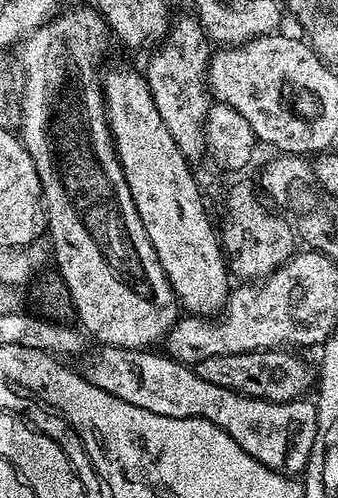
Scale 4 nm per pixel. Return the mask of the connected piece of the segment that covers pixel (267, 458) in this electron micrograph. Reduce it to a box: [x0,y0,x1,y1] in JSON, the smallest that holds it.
[81,345,319,476]

